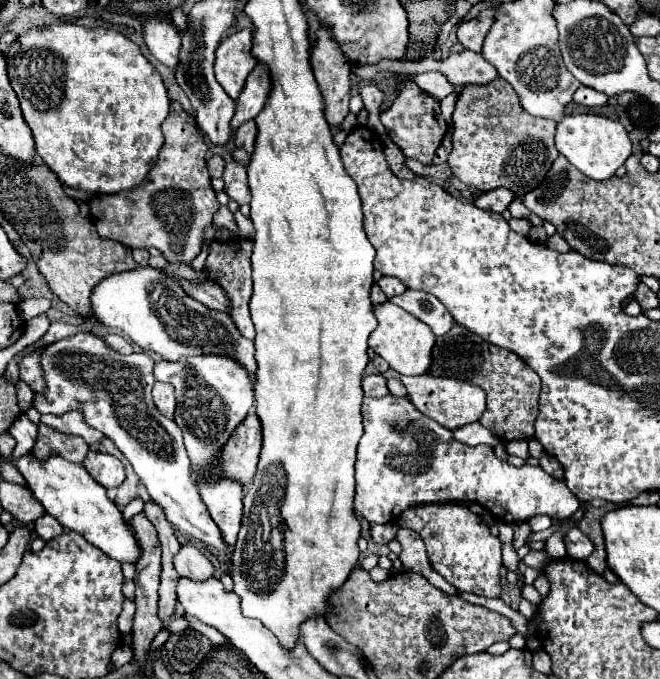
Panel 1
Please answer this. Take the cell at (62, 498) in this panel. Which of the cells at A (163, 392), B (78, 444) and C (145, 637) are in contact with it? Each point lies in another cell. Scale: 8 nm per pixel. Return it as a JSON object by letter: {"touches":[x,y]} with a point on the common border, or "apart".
{"A":"apart","B":{"touches":[53,455]},"C":{"touches":[137,543]}}

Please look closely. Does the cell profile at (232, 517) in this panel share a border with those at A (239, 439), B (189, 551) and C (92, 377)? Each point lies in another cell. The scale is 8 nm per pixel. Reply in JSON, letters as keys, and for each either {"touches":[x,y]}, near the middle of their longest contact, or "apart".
{"A":{"touches":[229,478]},"B":"apart","C":{"touches":[210,515]}}

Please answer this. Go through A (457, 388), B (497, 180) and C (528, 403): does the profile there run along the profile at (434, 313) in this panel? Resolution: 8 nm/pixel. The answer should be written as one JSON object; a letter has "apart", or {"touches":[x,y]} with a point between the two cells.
{"A":"apart","B":"apart","C":{"touches":[446,332]}}

